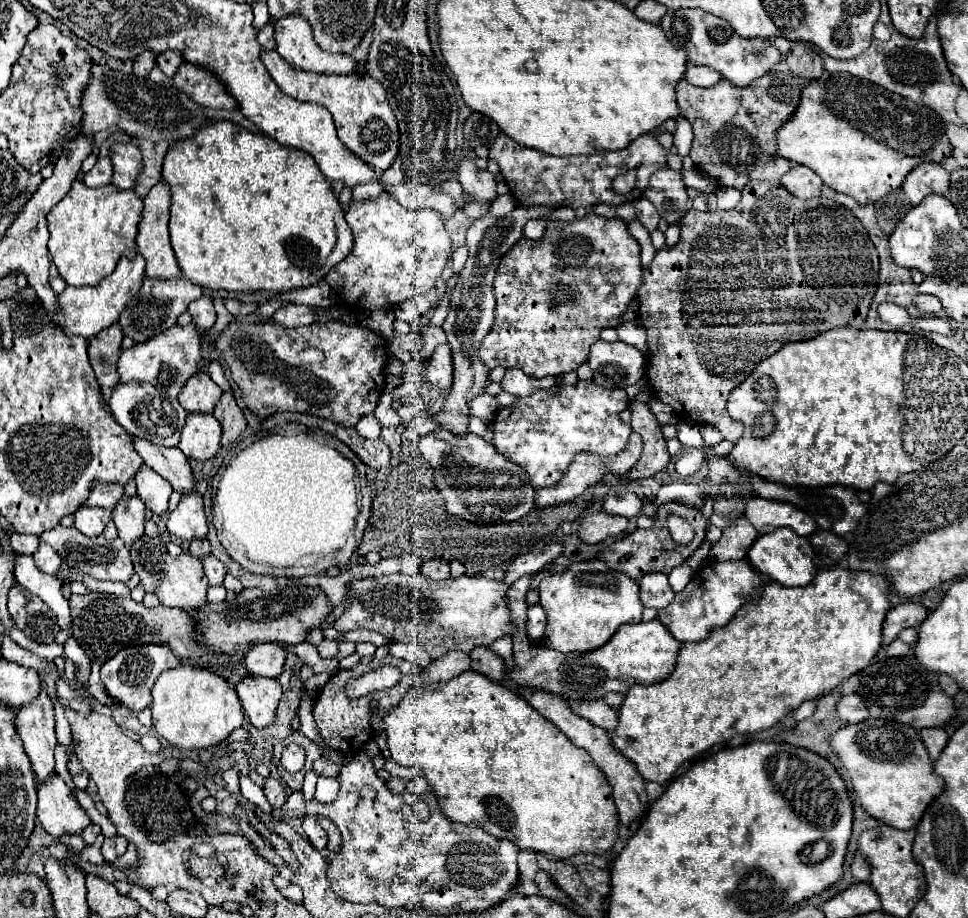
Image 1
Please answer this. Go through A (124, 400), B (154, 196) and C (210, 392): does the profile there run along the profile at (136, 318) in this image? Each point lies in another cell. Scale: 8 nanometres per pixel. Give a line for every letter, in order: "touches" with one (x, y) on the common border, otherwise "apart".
A: apart
B: touches (163, 279)
C: apart

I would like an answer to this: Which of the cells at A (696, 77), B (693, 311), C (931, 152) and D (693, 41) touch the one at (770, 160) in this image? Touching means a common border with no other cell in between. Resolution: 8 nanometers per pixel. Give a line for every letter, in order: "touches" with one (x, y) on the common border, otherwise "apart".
A: touches (701, 86)
B: touches (759, 180)
C: touches (782, 123)
D: touches (750, 84)

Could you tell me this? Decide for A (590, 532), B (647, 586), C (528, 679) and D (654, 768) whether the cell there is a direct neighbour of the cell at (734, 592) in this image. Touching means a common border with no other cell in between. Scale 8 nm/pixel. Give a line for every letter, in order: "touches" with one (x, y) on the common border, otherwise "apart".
A: apart
B: touches (668, 604)
C: touches (669, 631)
D: touches (730, 620)

